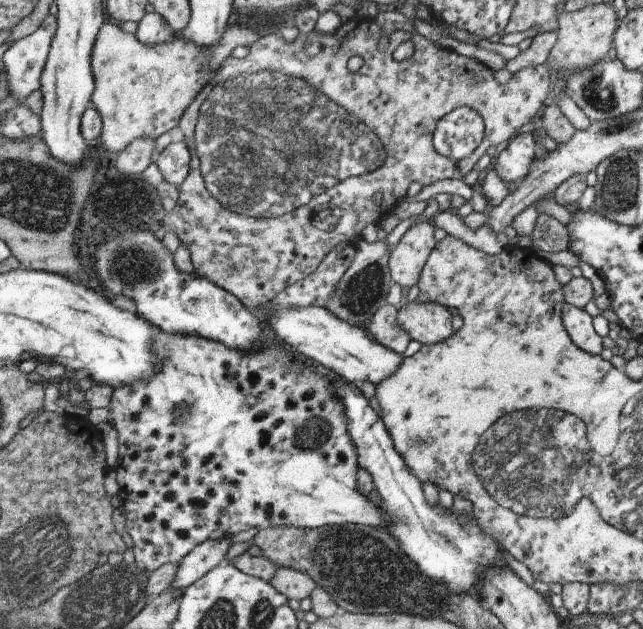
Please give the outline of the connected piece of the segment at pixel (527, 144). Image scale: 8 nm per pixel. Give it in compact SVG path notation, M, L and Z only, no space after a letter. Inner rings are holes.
M525 132L509 142L509 146L499 154L495 170L505 182L515 182L517 186L531 174L531 164L535 162L537 144L531 132Z

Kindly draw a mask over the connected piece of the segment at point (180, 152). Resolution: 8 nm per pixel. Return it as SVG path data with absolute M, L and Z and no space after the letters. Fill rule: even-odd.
M185 142L169 144L161 154L155 156L155 162L165 176L165 182L171 182L175 186L185 184L191 170L191 154Z

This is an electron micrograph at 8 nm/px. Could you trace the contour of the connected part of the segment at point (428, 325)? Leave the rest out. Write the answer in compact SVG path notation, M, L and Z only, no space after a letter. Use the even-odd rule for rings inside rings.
M409 302L401 308L399 324L423 346L441 344L455 334L453 314L439 302Z

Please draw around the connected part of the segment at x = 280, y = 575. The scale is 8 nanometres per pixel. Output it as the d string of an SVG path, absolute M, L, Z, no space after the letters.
M279 566L273 582L271 582L283 596L289 596L293 600L303 600L303 598L311 598L315 588L319 586L311 574L301 572L297 568L287 568L287 566Z

